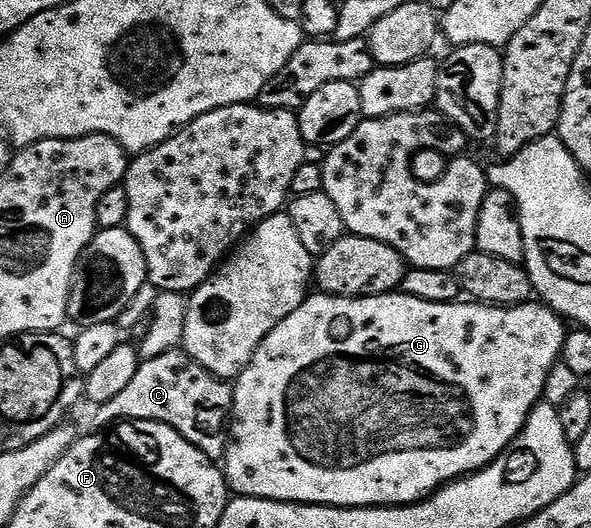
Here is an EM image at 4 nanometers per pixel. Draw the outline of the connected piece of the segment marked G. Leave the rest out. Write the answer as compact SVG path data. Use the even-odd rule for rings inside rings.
M322 293L308 294L307 300L297 309L293 309L293 313L289 313L289 317L285 317L285 321L281 321L281 325L277 325L277 329L273 329L273 333L269 333L269 337L265 337L265 341L261 341L261 345L257 349L257 353L253 353L249 365L240 373L239 378L234 380L235 396L231 406L229 442L225 456L225 474L228 488L236 496L245 499L272 499L278 503L313 503L324 507L405 507L412 503L422 503L430 495L435 494L440 487L445 487L448 483L453 483L457 479L464 478L489 466L519 436L521 429L531 415L531 410L542 400L545 381L549 377L553 365L560 362L569 327L562 315L556 313L554 309L542 301L528 301L519 304L517 307L489 307L485 303L463 302L421 301L417 297L409 297L402 293L374 295L373 297L361 297L360 299L350 299L340 295L324 295Z

